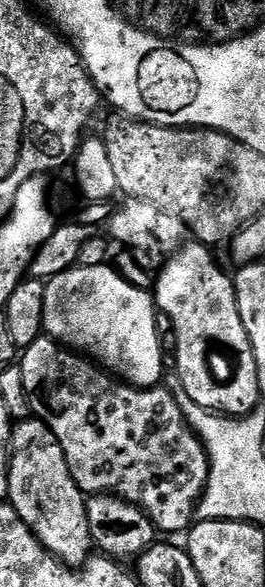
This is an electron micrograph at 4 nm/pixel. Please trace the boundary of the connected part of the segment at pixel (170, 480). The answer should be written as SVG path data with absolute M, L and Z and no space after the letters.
M40 336L21 354L23 387L30 413L57 436L69 464L69 472L84 495L112 493L141 507L156 531L179 534L191 529L197 518L199 499L207 488L211 461L195 431L179 410L176 395L164 388L136 388L116 380L96 363L64 348L50 336Z

